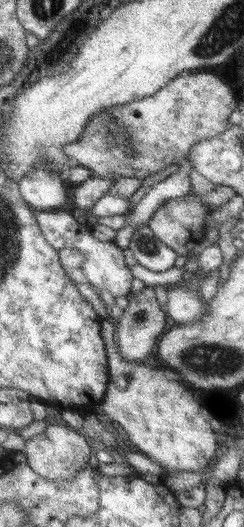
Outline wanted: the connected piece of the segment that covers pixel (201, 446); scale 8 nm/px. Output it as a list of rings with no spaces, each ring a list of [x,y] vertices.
[[[108,317],[105,321],[101,321],[101,336],[104,339],[106,353],[109,355],[109,381],[108,391],[105,392],[104,400],[94,405],[94,414],[108,420],[116,421],[128,433],[129,441],[141,453],[150,457],[157,469],[165,471],[165,473],[176,472],[197,472],[202,474],[210,467],[217,457],[220,455],[222,447],[221,437],[215,437],[215,433],[211,431],[207,419],[203,419],[199,415],[199,401],[195,399],[193,391],[189,391],[181,381],[173,381],[173,379],[165,379],[163,366],[151,369],[144,364],[133,364],[120,359],[119,353],[116,351],[116,343],[113,337],[116,335],[115,321]]]

